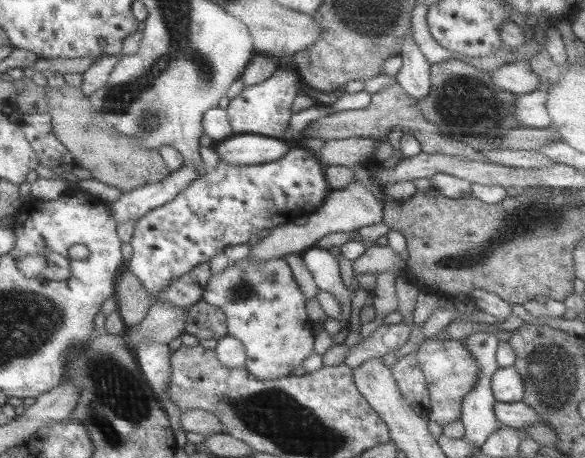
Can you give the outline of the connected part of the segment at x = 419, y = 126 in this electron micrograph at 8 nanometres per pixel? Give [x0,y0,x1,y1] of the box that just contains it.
[298,82,483,162]

